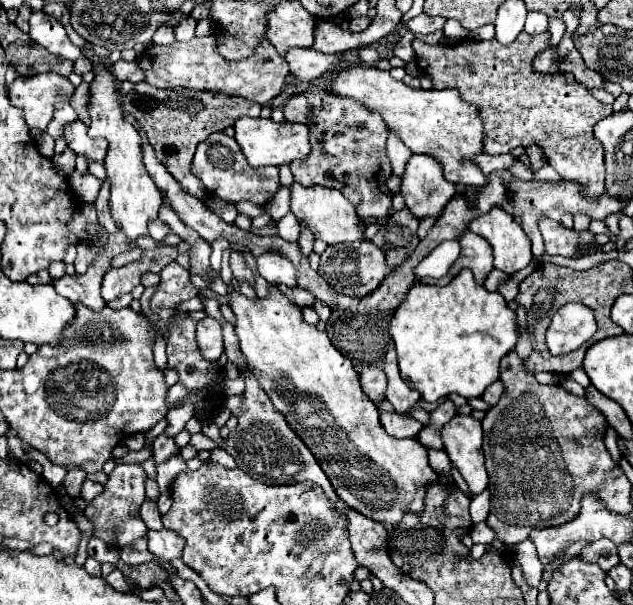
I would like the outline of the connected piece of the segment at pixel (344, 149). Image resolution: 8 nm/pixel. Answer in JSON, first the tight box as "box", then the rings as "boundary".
{"box":[283,86,393,220],"boundary":[[[317,86],[289,98],[283,108],[285,120],[303,122],[311,130],[311,154],[305,160],[295,160],[291,164],[295,182],[303,186],[321,184],[343,192],[343,196],[355,206],[357,216],[363,220],[387,218],[393,212],[393,194],[387,188],[391,162],[387,158],[389,130],[383,118],[369,112],[357,100],[333,96]]]}

